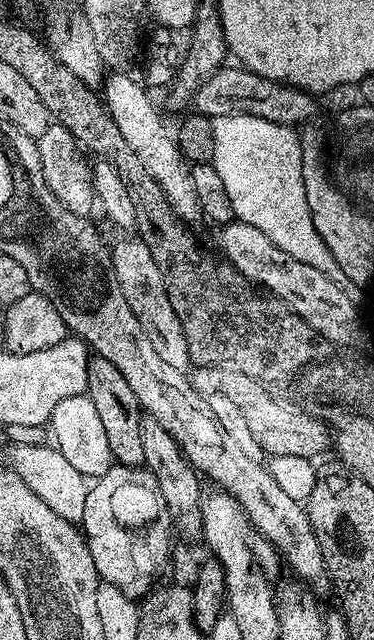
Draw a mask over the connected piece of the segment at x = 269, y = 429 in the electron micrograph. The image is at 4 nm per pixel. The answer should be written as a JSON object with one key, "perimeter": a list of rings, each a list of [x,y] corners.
{"perimeter":[[[221,369],[216,375],[217,380],[214,381],[212,390],[218,395],[227,397],[227,401],[232,401],[235,409],[243,413],[243,421],[247,421],[247,429],[251,429],[251,437],[259,441],[261,450],[266,456],[286,455],[312,460],[313,455],[319,454],[324,447],[330,446],[331,432],[328,426],[308,410],[280,411],[276,401],[268,395],[270,392],[262,384],[235,370]]]}

